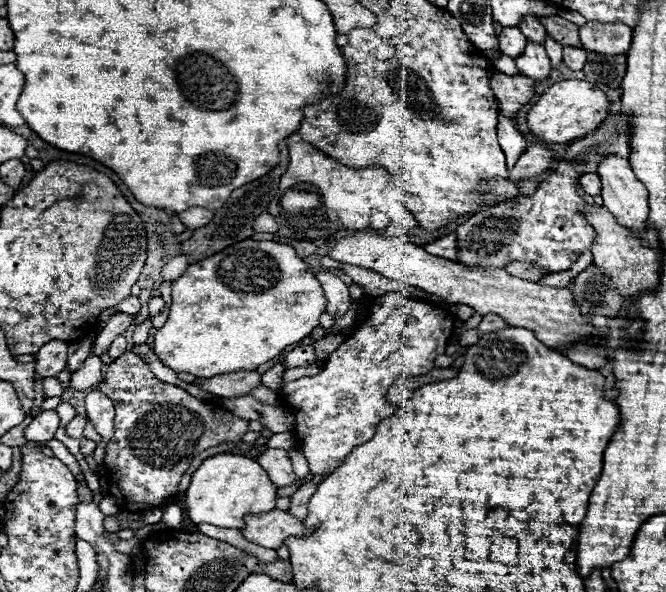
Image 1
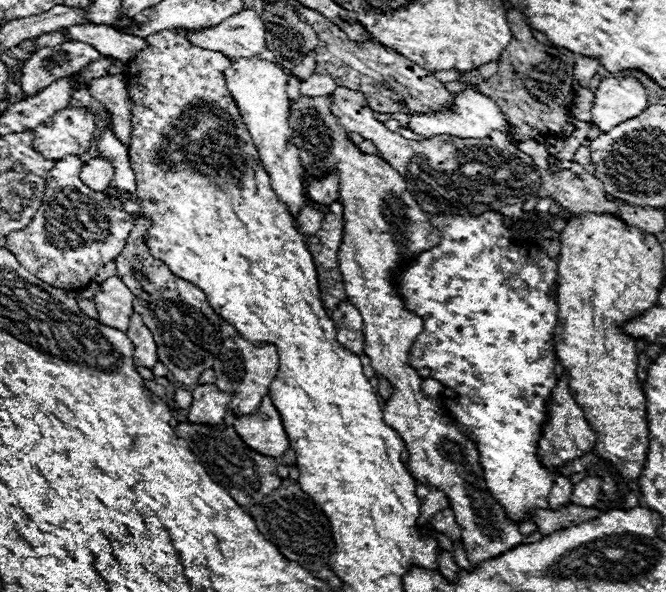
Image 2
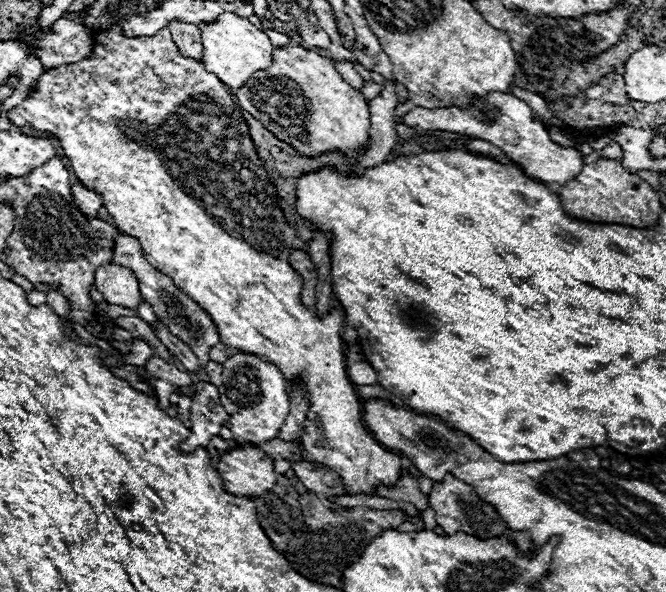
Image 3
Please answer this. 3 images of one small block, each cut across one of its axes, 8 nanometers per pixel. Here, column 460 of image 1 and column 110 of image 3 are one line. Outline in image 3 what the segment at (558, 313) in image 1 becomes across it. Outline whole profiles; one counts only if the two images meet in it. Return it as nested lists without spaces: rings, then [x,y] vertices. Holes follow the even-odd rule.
[[[108,264],[98,268],[94,276],[94,286],[102,292],[108,304],[116,304],[116,306],[124,306],[132,310],[132,308],[138,308],[142,302],[138,280],[124,266]]]

